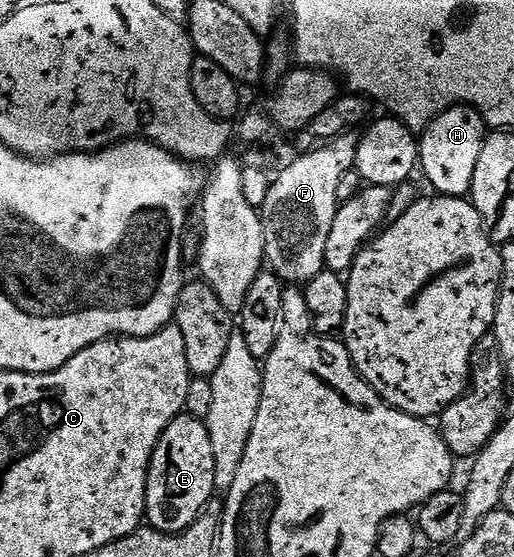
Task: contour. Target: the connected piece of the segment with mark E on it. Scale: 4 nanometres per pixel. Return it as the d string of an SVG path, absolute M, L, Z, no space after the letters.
M188 415L177 417L163 431L159 443L153 452L149 464L149 478L147 479L147 495L145 496L145 515L148 524L161 533L183 533L195 519L205 512L205 504L214 500L215 490L215 454L211 452L211 435L204 421Z

